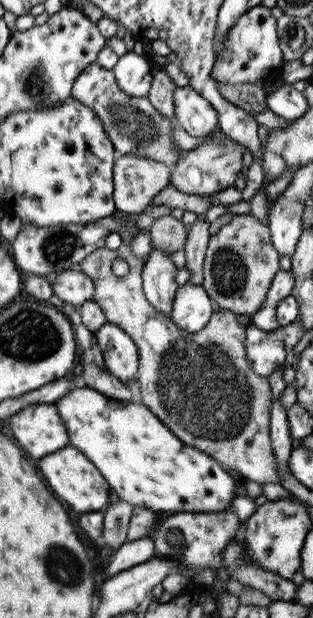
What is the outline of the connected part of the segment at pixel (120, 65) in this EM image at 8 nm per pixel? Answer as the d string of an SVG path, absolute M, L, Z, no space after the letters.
M134 52L118 57L111 69L116 86L131 97L146 97L151 86L152 64Z

